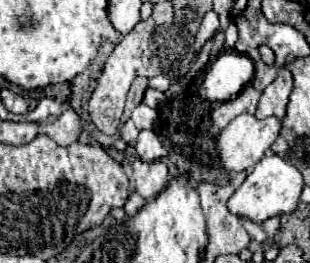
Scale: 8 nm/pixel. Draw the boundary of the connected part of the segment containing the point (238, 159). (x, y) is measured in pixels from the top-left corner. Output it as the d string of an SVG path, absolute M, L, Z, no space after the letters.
M240 114L218 136L216 148L222 166L228 172L244 172L260 162L264 152L280 134L278 118L258 120L252 114Z

